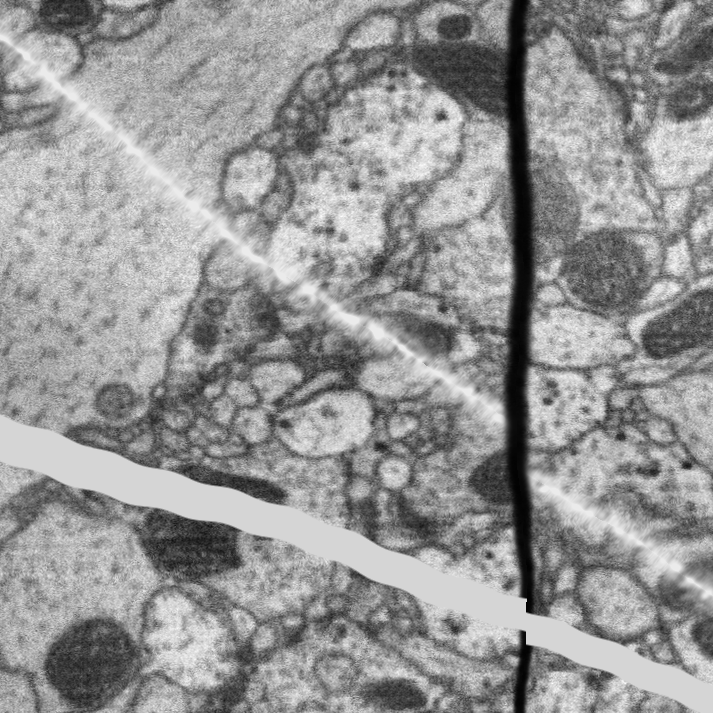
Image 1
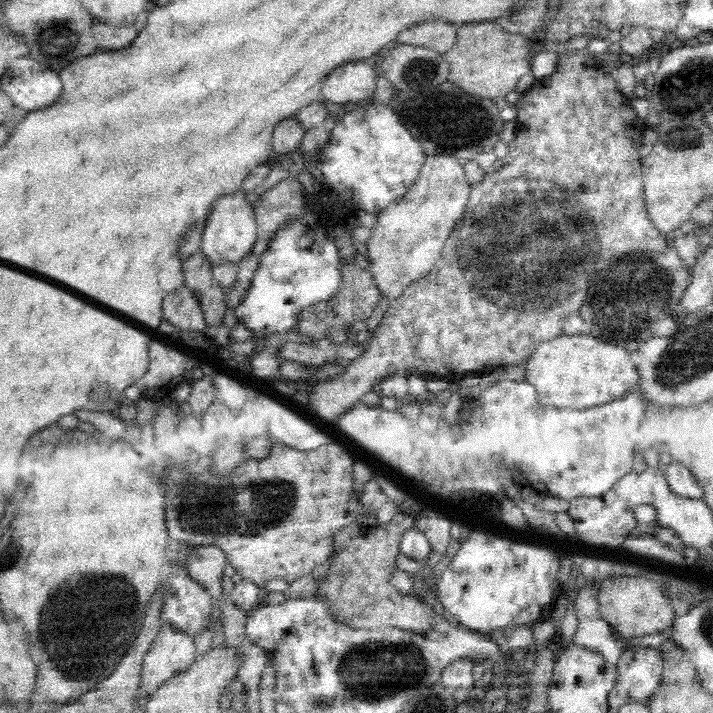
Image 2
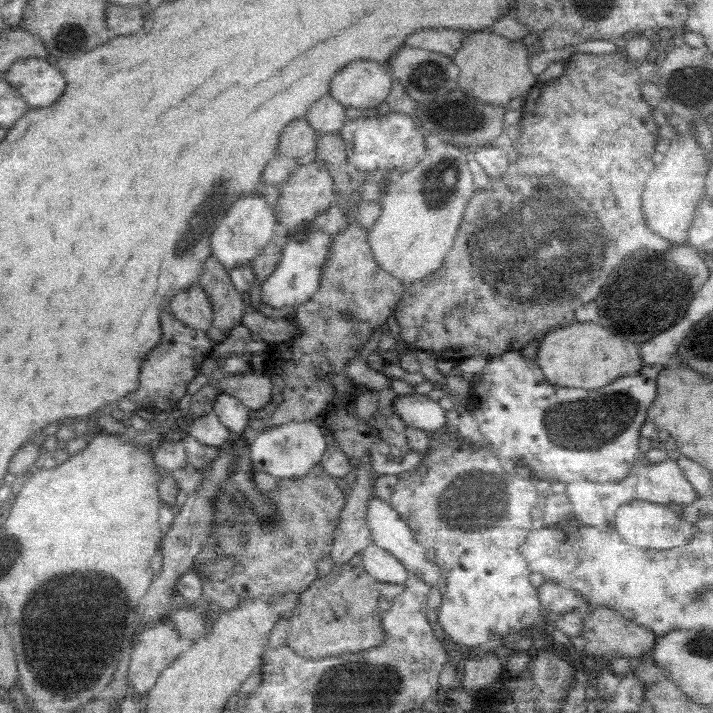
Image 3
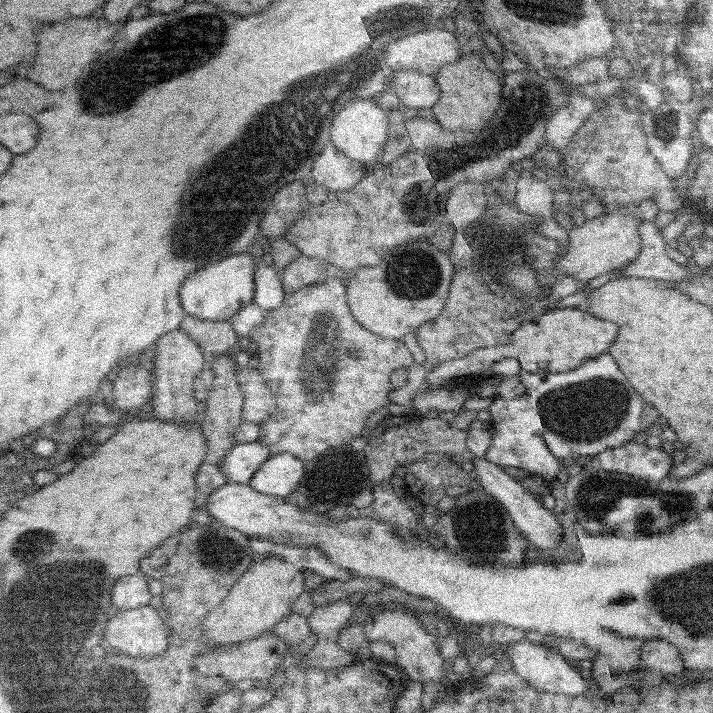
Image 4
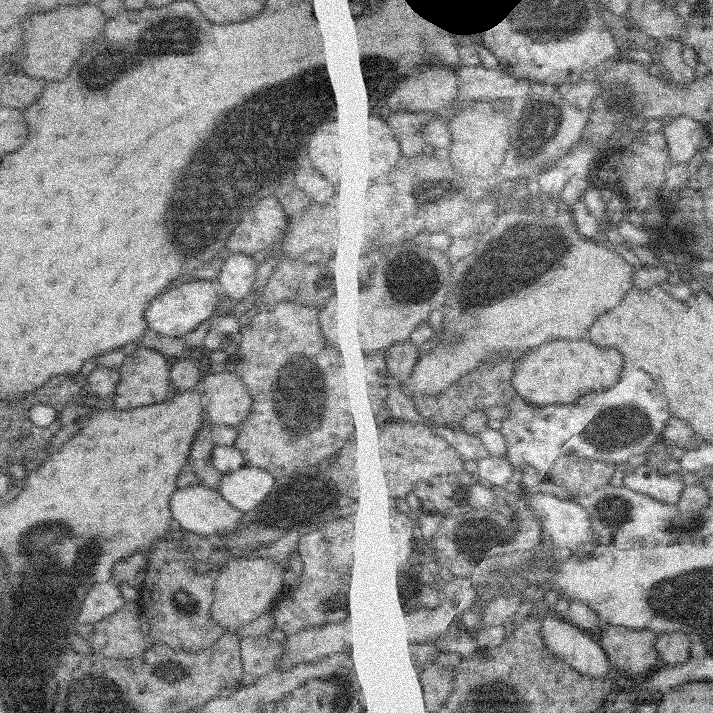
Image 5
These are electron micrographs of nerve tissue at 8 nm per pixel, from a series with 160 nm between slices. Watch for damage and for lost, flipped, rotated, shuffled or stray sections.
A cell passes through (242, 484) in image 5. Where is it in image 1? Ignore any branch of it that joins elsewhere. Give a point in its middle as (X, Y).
(333, 422)

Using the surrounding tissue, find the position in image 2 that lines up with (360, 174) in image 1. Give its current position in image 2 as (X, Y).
(331, 213)

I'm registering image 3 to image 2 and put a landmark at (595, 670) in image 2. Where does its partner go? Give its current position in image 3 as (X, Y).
(582, 683)

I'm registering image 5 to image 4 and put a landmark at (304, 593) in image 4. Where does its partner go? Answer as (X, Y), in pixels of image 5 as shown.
(276, 600)

